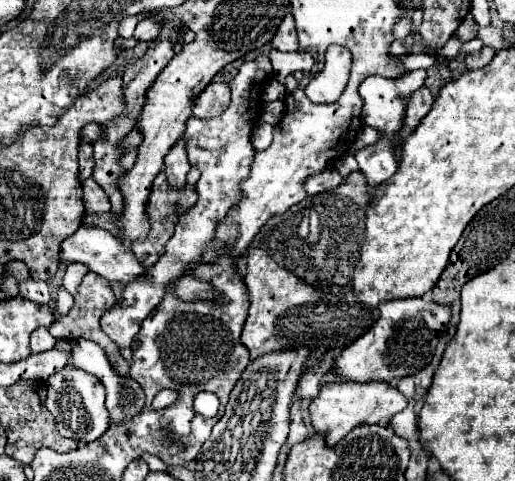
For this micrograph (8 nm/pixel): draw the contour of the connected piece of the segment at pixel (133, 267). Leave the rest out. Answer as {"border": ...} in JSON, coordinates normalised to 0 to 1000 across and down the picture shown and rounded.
{"border":[[[157,466],[153,478],[146,486],[138,486],[134,495],[126,495],[115,511],[118,511],[118,524],[115,524],[118,541],[126,541],[126,545],[157,545],[177,565],[208,578],[212,586],[219,586],[219,582],[250,586],[254,578],[266,578],[270,570],[282,570],[282,557],[258,532],[258,524],[247,520],[247,511],[231,511],[231,503],[223,503],[219,486],[208,486],[208,478],[188,474],[188,470]]]}

